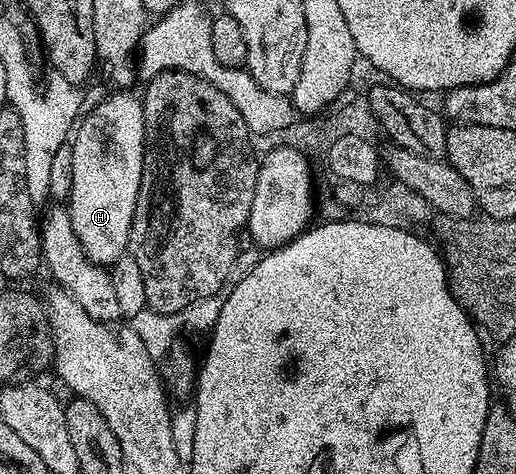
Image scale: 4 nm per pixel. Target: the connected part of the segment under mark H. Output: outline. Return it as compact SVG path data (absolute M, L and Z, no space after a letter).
M123 89L113 94L116 95L101 100L82 116L70 144L73 189L69 210L73 231L77 233L77 241L81 241L81 249L100 265L116 263L128 250L129 229L133 225L143 172L145 117L142 102Z

